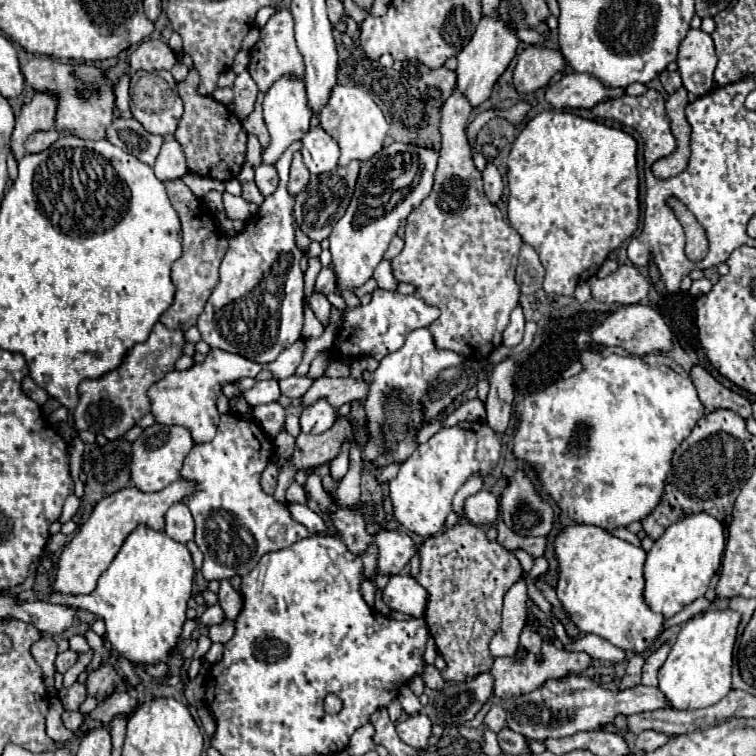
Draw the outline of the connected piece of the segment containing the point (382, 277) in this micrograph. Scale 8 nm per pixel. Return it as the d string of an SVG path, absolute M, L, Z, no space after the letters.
M382 260L382 262L378 264L378 268L376 268L376 272L374 272L374 280L378 282L378 288L390 290L390 292L394 292L394 290L398 288L398 284L400 284L400 282L396 280L394 272L392 272L390 260Z

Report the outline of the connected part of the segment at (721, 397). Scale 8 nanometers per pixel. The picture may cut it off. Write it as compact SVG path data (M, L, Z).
M694 366L690 370L690 376L694 378L694 386L698 390L698 398L704 404L704 408L708 412L718 410L718 408L728 408L734 410L736 414L740 414L744 420L748 420L752 416L752 408L750 408L750 400L724 388L710 372L706 372L702 366Z

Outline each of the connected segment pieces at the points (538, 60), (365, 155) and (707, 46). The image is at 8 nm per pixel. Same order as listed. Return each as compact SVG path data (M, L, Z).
M528 46L518 56L518 62L516 62L516 68L514 68L514 86L516 86L518 92L524 92L524 94L536 92L544 84L548 84L548 80L556 72L562 72L564 66L566 66L566 60L564 60L560 50L554 50L554 48L548 48L548 46Z
M338 84L332 90L332 96L328 100L328 108L324 108L322 116L320 116L320 124L322 128L336 138L336 142L340 144L340 166L350 164L352 160L370 160L376 152L382 150L382 142L388 134L388 122L382 114L382 110L378 108L378 104L372 100L372 96L356 86L342 86Z
M690 30L678 52L678 68L684 88L696 96L708 94L714 88L712 74L716 64L718 56L712 36L702 30Z

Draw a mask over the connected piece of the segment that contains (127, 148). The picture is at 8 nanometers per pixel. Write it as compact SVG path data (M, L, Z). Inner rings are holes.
M116 118L108 128L106 128L106 138L122 148L124 152L136 156L140 162L154 166L160 148L164 144L162 136L154 136L144 130L144 126L134 120L134 118Z

